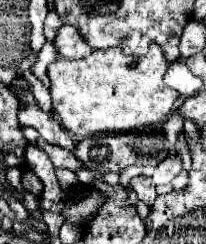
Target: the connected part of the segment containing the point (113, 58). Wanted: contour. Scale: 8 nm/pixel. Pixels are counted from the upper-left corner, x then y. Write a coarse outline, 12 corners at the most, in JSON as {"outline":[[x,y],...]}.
{"outline":[[164,52],[60,58],[52,112],[82,138],[166,122]]}

